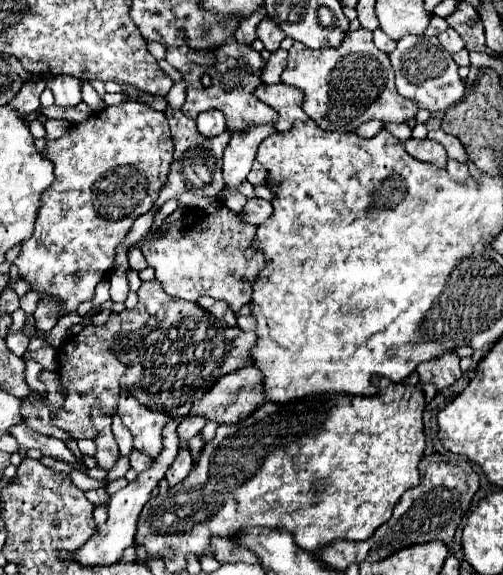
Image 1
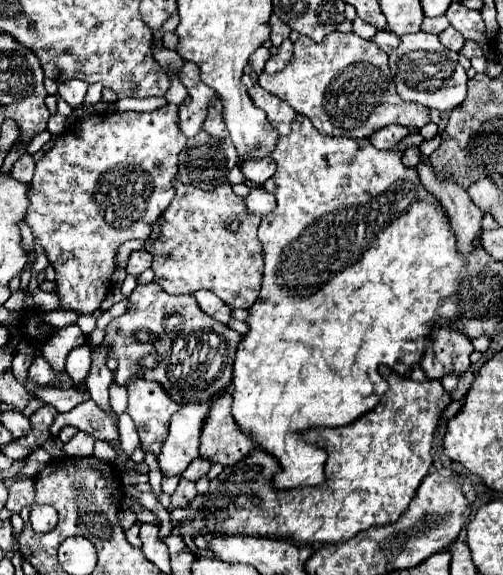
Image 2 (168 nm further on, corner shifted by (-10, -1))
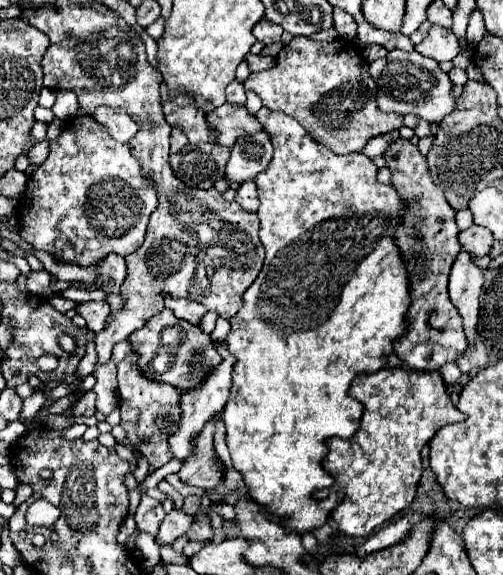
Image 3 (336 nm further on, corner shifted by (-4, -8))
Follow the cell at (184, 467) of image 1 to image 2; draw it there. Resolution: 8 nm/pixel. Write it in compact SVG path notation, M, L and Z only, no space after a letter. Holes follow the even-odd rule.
M180 479L180 485L176 489L176 493L172 495L172 509L176 507L186 507L186 503L190 503L194 497L196 497L196 485L186 481L186 479Z

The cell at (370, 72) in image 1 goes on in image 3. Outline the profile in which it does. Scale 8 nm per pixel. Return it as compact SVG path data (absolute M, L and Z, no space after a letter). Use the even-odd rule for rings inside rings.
M292 38L288 46L280 50L276 56L276 66L258 74L250 74L244 80L244 88L256 92L264 106L270 110L280 110L296 118L304 130L322 146L332 150L334 154L348 154L348 152L362 152L368 140L380 134L388 134L392 130L400 130L404 126L404 116L396 112L382 112L376 104L376 82L370 76L370 64L358 52L358 48L350 40L332 40L332 42L318 42L312 38Z

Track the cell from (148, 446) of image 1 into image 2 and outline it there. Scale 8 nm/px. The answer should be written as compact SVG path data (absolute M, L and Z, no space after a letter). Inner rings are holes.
M130 379L130 383L126 383L126 389L130 395L126 413L136 425L140 445L142 449L158 455L166 439L168 421L180 405L174 403L174 399L170 399L170 395L166 395L166 391L158 383L146 379Z

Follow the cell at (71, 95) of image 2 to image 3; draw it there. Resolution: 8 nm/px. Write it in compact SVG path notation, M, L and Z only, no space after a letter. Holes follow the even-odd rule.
M58 90L56 92L56 104L52 106L54 116L60 120L68 120L68 118L76 116L76 110L78 110L76 94L72 94L72 90Z

